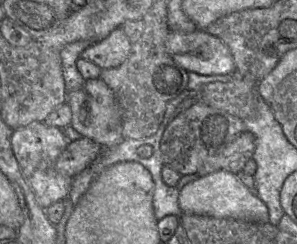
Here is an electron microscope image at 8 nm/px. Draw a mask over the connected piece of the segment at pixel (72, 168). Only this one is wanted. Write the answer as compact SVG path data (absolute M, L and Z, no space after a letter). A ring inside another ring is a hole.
M89 138L71 142L55 162L56 170L74 178L88 168L103 152L103 147Z

